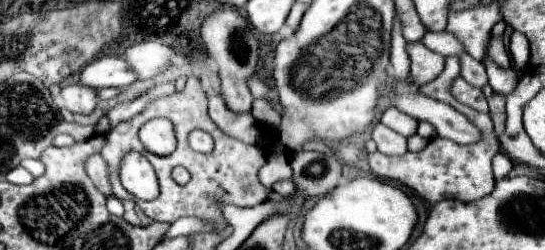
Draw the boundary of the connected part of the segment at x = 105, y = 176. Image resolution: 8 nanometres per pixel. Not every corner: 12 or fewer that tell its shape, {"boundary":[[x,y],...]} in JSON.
{"boundary":[[101,155],[87,161],[87,175],[103,195],[111,193],[109,167]]}

